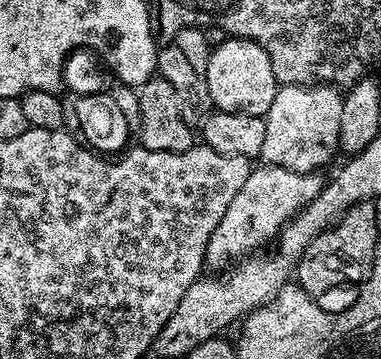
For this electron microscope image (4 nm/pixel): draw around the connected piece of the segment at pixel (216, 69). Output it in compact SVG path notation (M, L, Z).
M226 38L219 47L212 49L207 62L207 90L211 90L214 109L238 112L252 116L265 116L275 102L279 85L267 50L250 40Z

